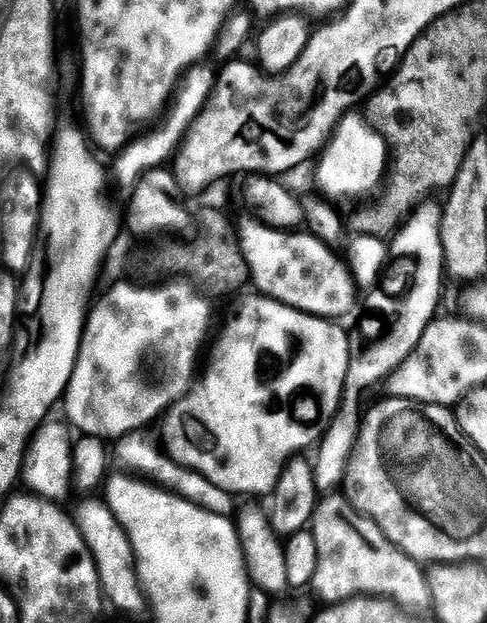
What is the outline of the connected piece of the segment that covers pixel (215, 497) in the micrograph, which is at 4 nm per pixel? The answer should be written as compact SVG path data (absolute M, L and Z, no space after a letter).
M144 432L124 434L115 443L116 462L124 469L121 471L127 472L132 476L139 476L141 479L155 484L170 494L184 498L187 502L193 502L195 506L202 508L206 512L223 514L225 516L233 513L233 495L227 494L222 488L218 488L218 484L210 484L210 480L206 480L206 476L202 476L198 472L194 472L190 468L175 462L173 458L161 450L157 443L155 446L146 435L147 433Z

